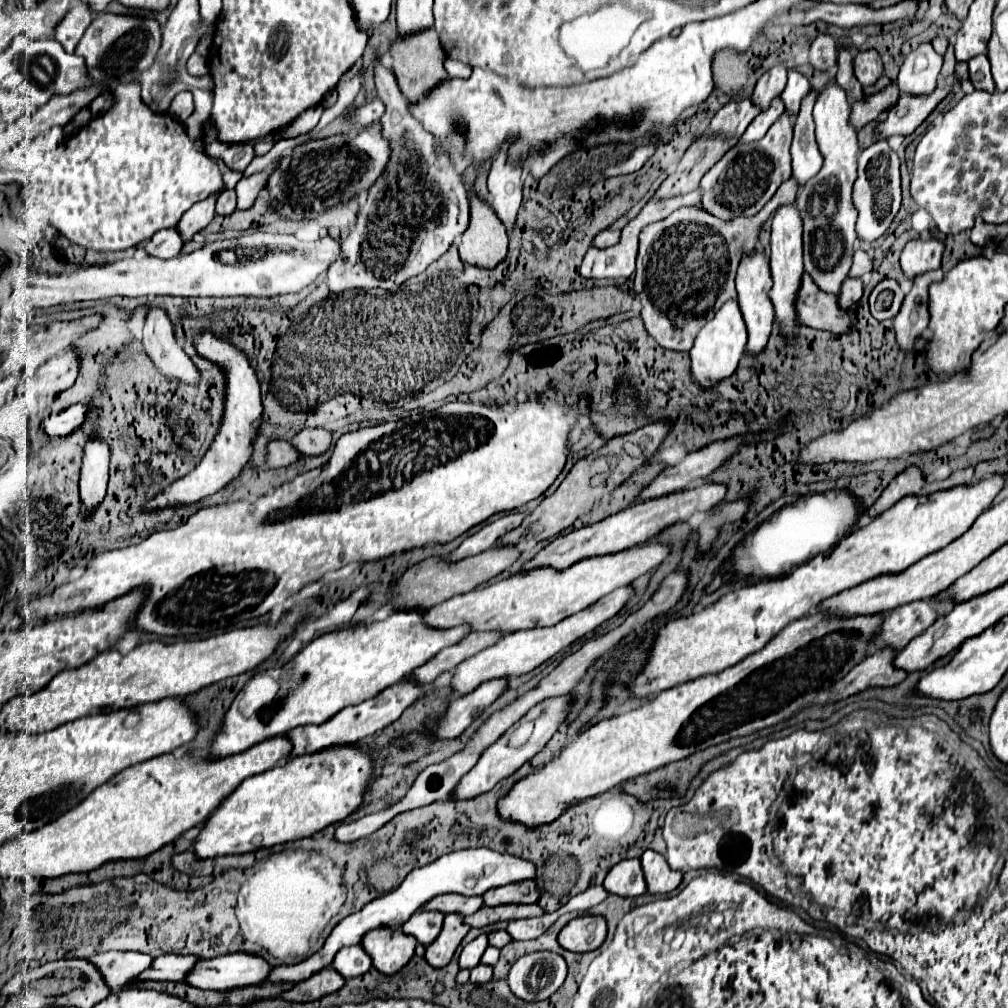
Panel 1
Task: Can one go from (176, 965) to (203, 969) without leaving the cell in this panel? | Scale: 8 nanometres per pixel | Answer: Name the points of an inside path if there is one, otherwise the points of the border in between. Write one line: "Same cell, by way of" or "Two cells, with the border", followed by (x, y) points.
Two cells, with the border (183, 981), (185, 975), (191, 970), (191, 967), (194, 967), (194, 964), (196, 964), (196, 962), (199, 959)

